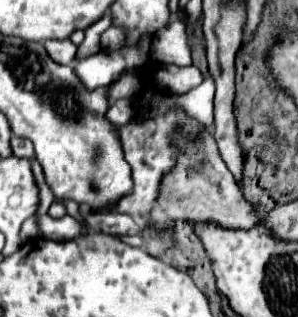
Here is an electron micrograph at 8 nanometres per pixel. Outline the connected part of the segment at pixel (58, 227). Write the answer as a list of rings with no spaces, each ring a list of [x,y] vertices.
[[[38,206],[36,216],[38,216],[38,220],[36,220],[38,222],[38,234],[48,238],[48,240],[62,242],[62,240],[70,240],[70,238],[80,236],[80,224],[70,216],[54,220],[48,216],[48,206]]]

